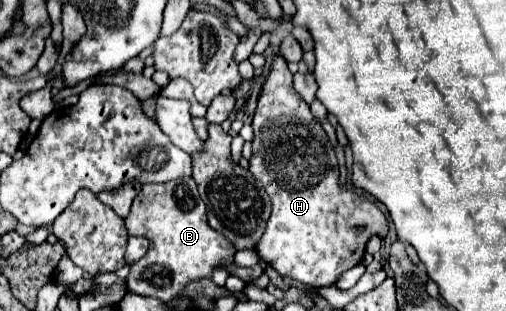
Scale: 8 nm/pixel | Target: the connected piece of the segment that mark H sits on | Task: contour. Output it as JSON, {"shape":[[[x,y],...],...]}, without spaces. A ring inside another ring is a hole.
{"shape":[[[274,55],[270,73],[262,83],[252,127],[254,153],[250,159],[250,173],[264,185],[264,191],[268,193],[272,203],[272,213],[266,223],[266,231],[256,245],[258,255],[262,255],[266,263],[272,265],[280,275],[290,275],[302,285],[310,285],[316,289],[334,285],[344,271],[362,263],[366,241],[372,235],[384,237],[388,233],[388,221],[384,213],[372,201],[368,201],[368,197],[358,195],[356,191],[338,183],[340,171],[336,153],[332,151],[332,145],[322,125],[312,117],[310,107],[304,103],[304,99],[300,99],[300,95],[296,95],[292,87],[292,73],[288,71],[282,55]],[[356,225],[364,225],[364,233],[354,233]]]}

